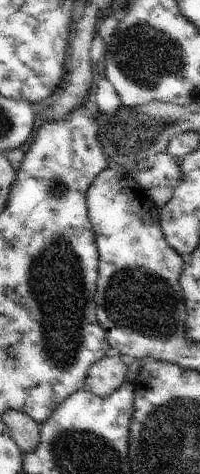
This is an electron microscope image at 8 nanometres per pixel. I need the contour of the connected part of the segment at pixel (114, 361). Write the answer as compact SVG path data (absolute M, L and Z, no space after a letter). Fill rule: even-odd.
M109 354L102 357L88 369L86 387L98 397L112 395L124 383L128 371L125 362L125 358L120 355Z

